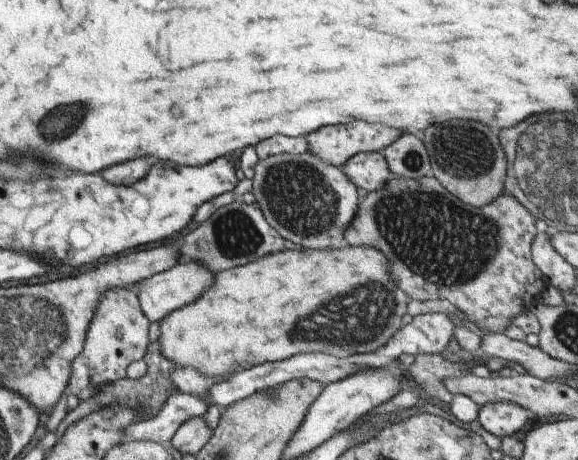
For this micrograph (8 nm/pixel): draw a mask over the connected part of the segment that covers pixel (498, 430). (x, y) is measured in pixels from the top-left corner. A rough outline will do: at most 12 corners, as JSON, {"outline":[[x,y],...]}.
{"outline":[[502,402],[478,407],[487,432],[503,438],[517,432],[529,413]]}

